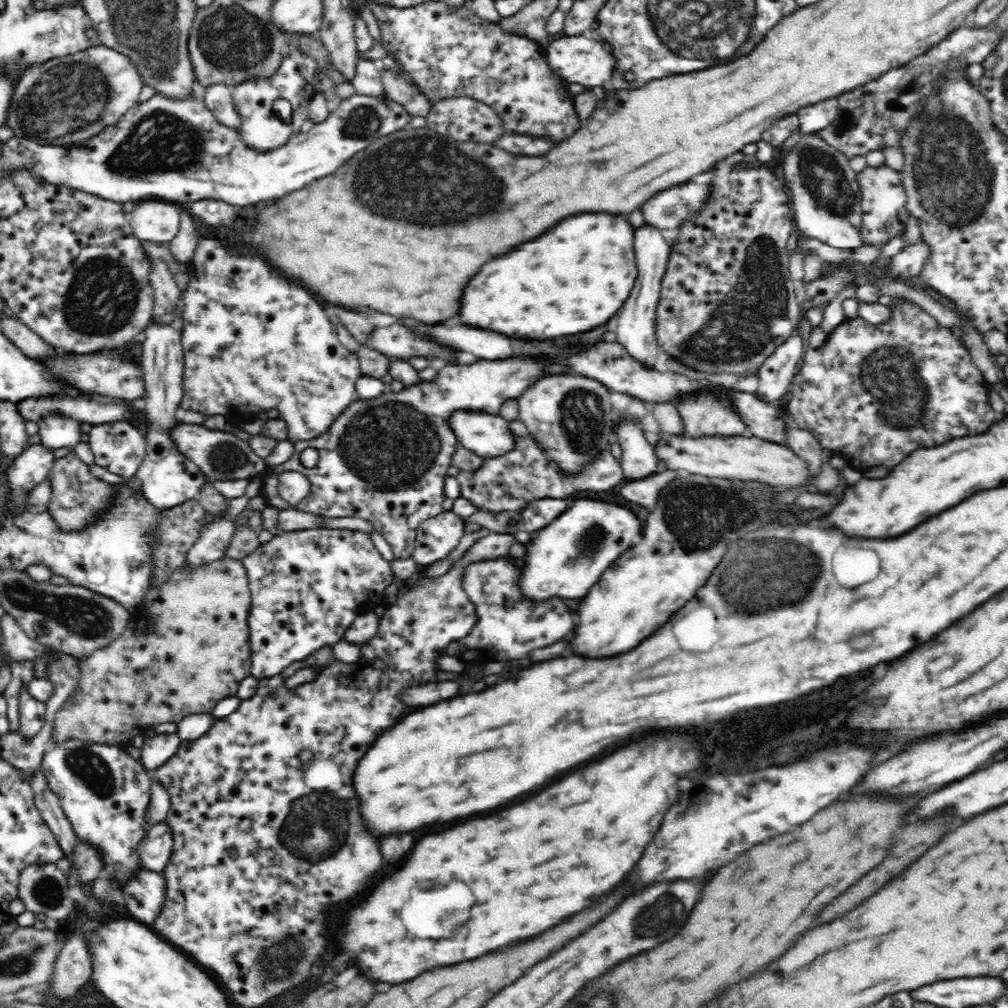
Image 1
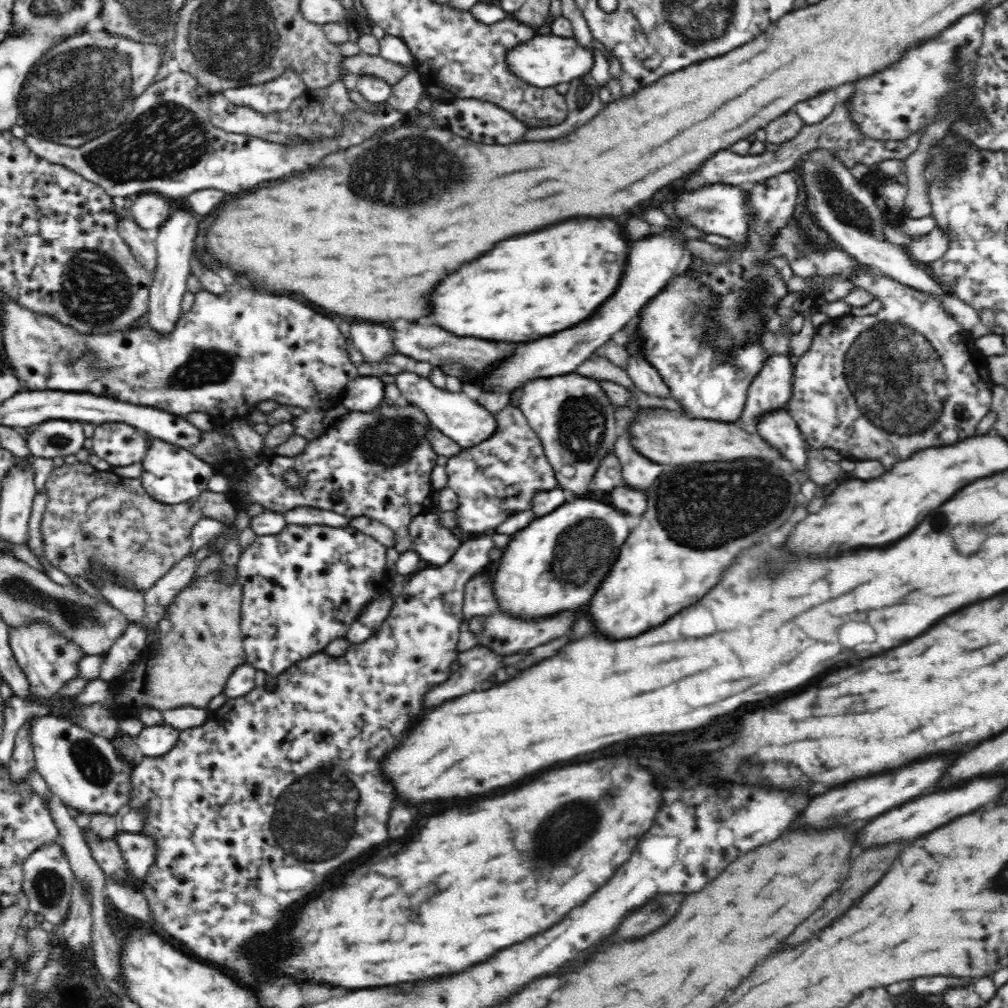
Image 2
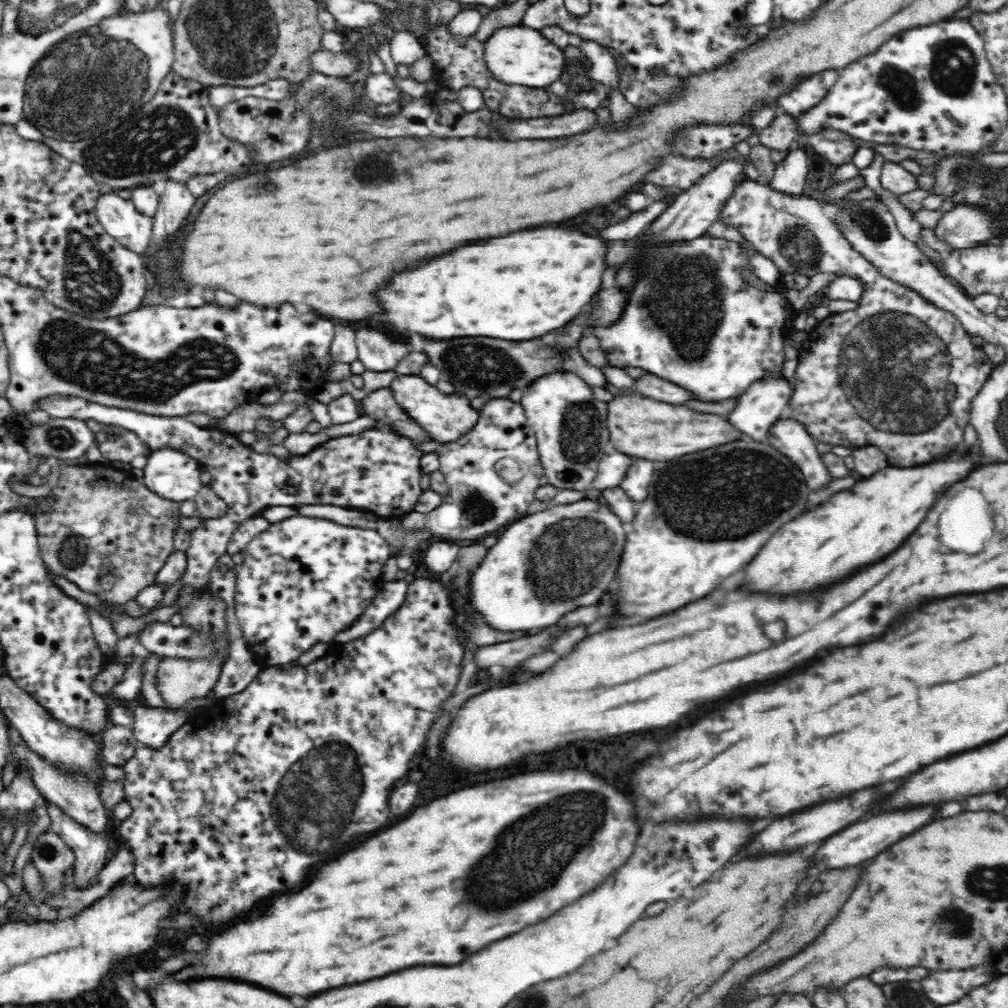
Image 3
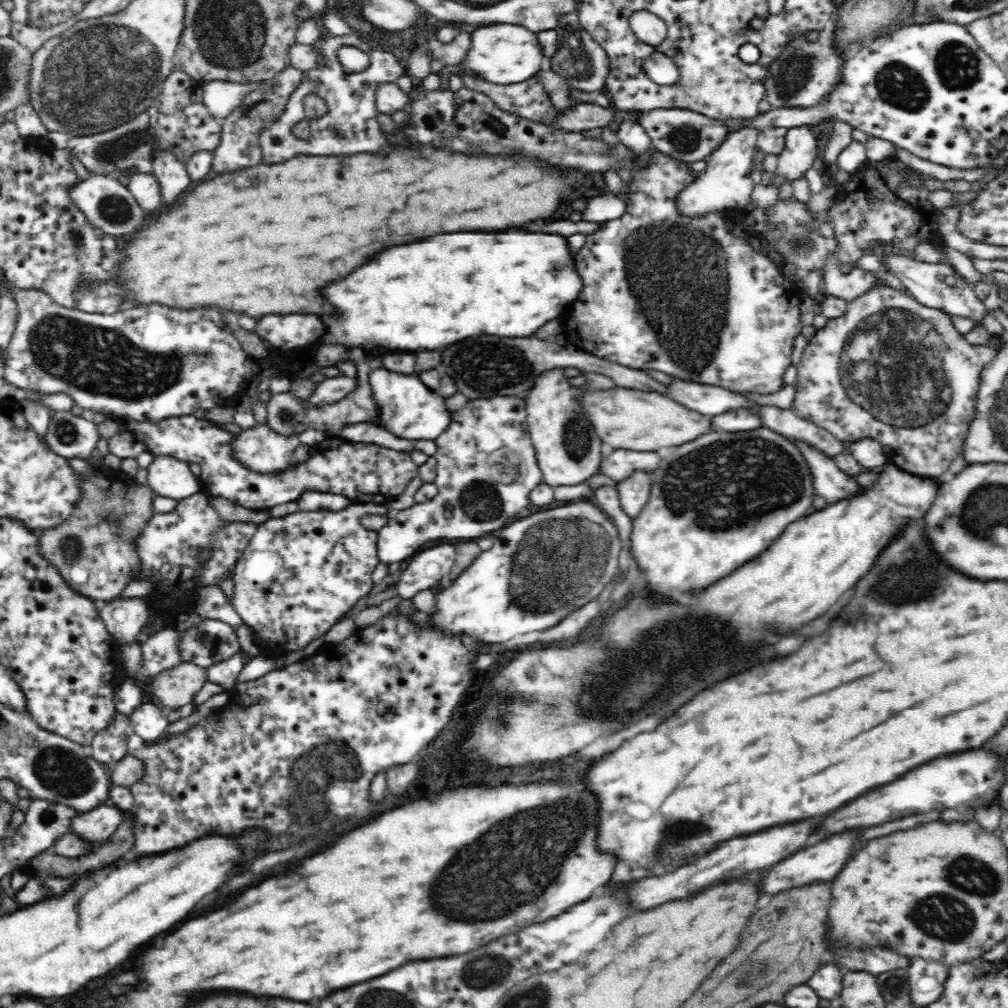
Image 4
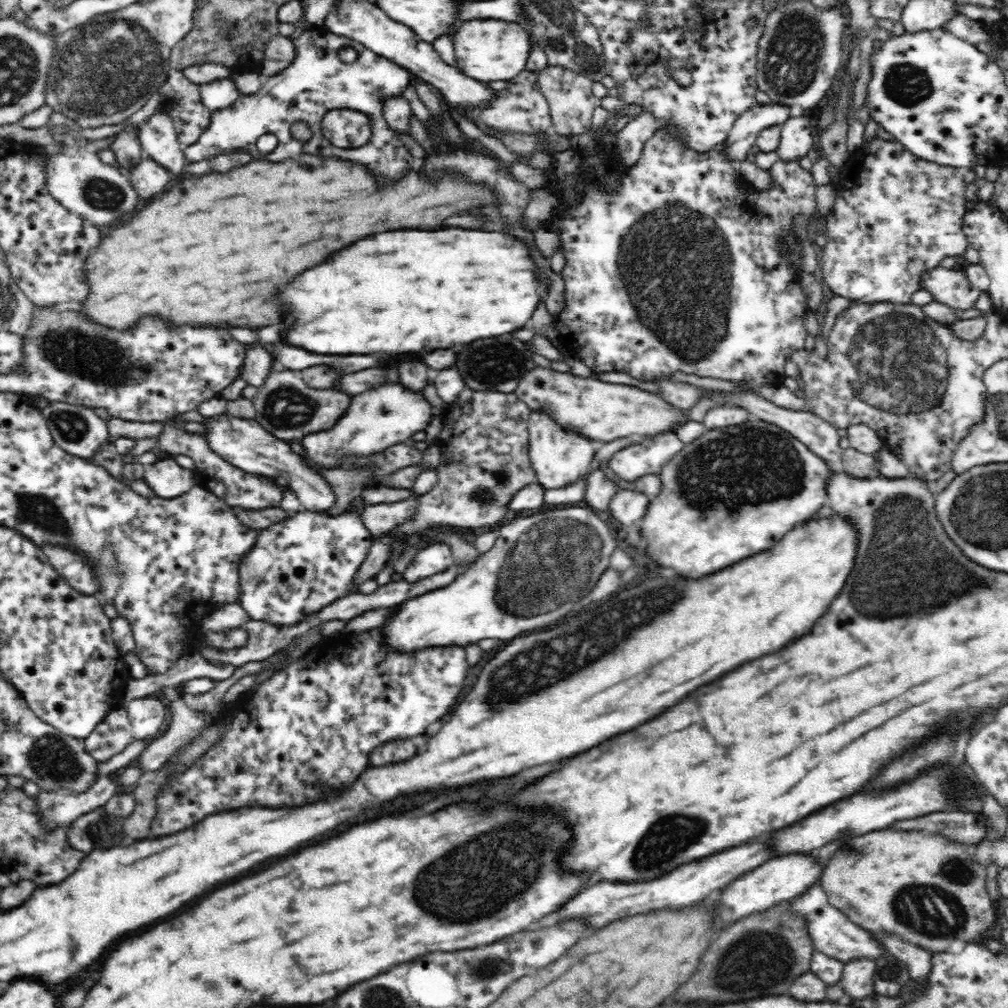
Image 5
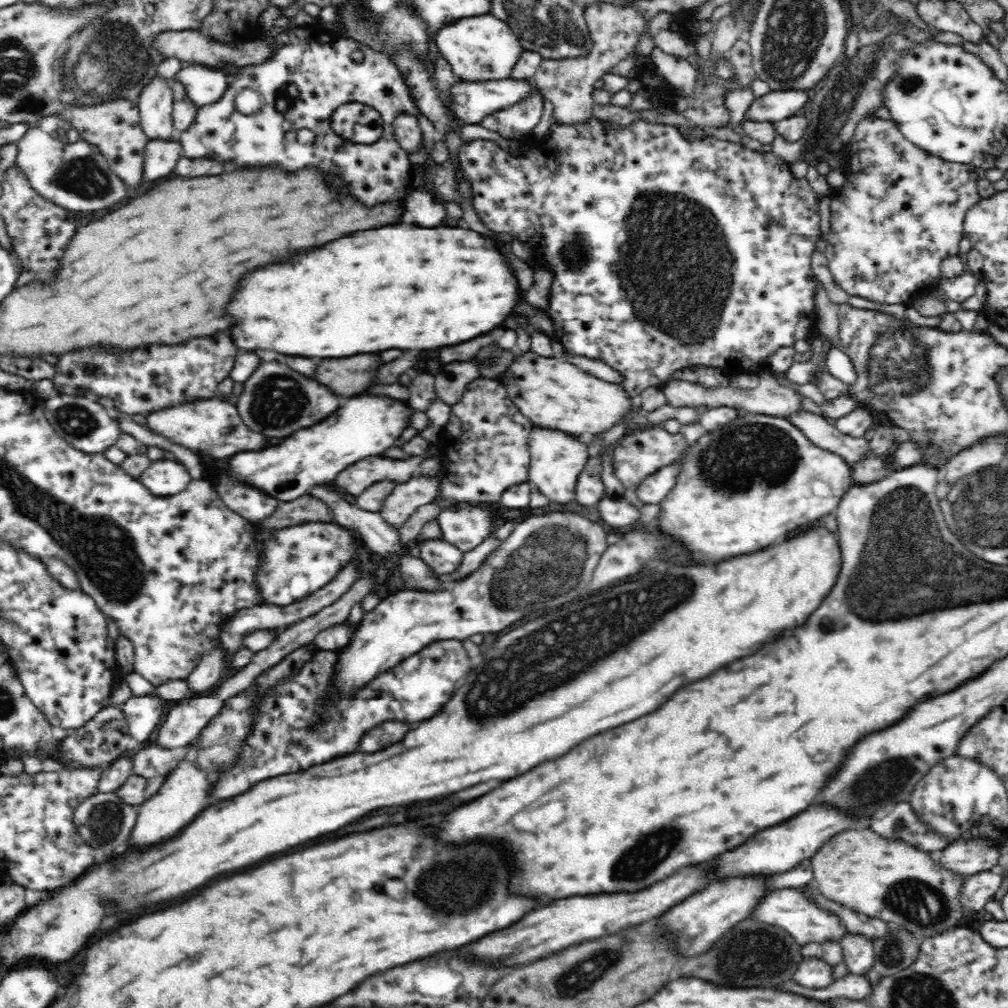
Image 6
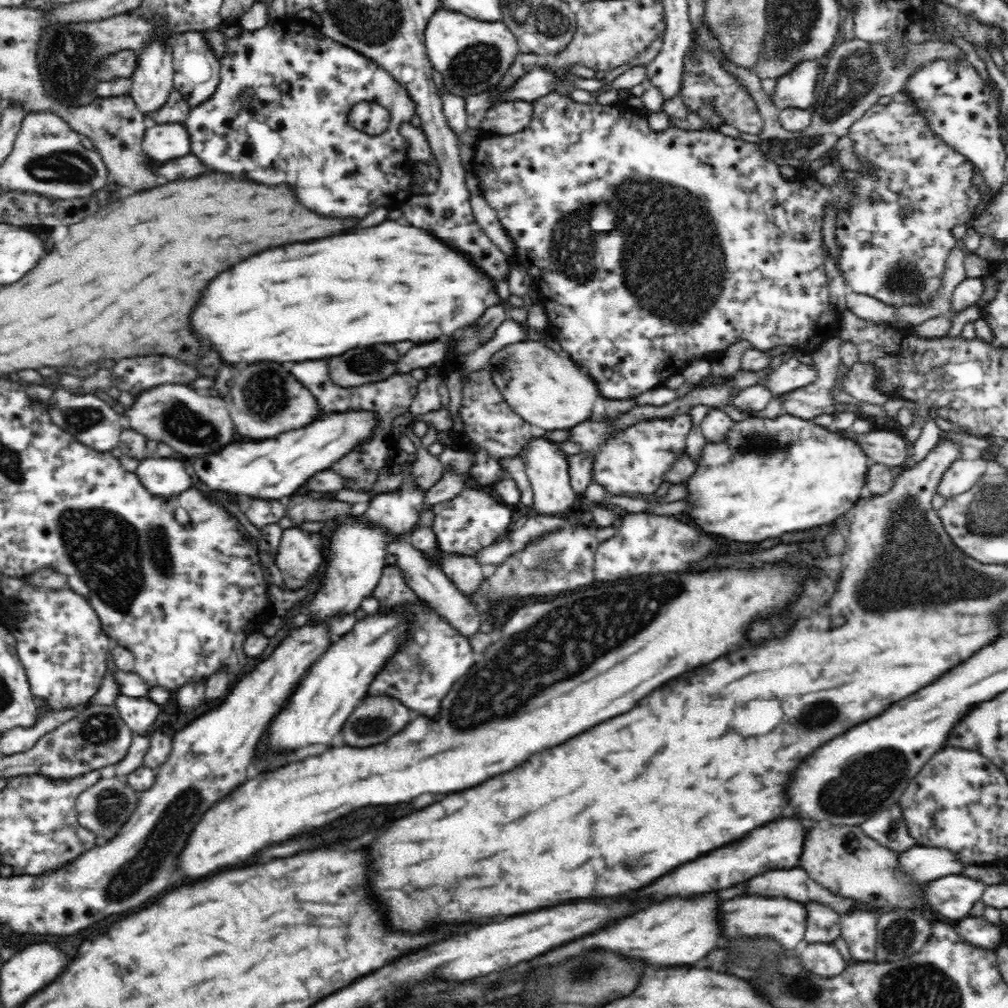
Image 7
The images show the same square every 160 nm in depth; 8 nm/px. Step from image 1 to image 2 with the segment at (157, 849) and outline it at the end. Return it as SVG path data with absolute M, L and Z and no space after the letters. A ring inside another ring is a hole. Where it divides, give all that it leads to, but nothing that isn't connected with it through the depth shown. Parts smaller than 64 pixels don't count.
M120 832L115 841L123 854L123 859L131 874L144 879L148 874L152 862L155 861L155 838L140 833Z

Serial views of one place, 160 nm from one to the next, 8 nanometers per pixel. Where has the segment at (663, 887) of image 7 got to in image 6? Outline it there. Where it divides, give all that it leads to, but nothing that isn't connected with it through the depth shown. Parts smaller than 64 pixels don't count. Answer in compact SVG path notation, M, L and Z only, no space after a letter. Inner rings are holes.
M810 806L808 810L790 818L788 822L758 832L744 846L718 856L716 864L714 864L718 868L716 878L721 880L728 876L776 874L792 870L804 858L811 858L813 854L816 854L824 842L829 841L834 835L847 831L861 819L861 817L852 818L854 822L848 822L848 818L840 818L840 814L836 814L836 810L828 810L828 806Z

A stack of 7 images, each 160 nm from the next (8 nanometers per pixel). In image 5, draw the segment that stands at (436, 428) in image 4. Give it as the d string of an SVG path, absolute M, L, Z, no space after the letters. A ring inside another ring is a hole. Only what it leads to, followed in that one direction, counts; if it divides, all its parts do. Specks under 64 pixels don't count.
M386 380L370 387L364 394L352 396L347 411L330 430L302 437L302 446L306 448L308 456L306 462L312 466L318 464L336 468L347 457L380 453L391 446L404 443L416 432L425 431L436 413L421 391L408 390L400 381Z

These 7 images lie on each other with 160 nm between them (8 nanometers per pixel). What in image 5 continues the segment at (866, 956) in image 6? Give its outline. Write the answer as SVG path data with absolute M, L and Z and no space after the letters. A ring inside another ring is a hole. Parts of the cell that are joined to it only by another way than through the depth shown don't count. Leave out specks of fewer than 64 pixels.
M854 959L844 965L840 983L846 1000L856 1002L876 995L875 969L875 962L868 959Z

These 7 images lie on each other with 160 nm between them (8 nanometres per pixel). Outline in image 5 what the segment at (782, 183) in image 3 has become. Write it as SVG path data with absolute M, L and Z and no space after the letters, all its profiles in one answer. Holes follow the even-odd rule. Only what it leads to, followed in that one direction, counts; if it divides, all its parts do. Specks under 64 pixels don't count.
M805 115L800 118L788 118L781 125L781 140L776 153L779 160L798 161L805 156L812 156L812 128Z

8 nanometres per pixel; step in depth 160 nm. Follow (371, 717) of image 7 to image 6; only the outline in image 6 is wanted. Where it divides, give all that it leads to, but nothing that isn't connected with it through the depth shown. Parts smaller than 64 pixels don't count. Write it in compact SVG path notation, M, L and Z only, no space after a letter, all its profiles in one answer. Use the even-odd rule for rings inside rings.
M384 721L364 734L360 741L359 751L374 753L376 750L384 750L384 748L400 742L407 730L416 726L416 723L404 723L404 721Z

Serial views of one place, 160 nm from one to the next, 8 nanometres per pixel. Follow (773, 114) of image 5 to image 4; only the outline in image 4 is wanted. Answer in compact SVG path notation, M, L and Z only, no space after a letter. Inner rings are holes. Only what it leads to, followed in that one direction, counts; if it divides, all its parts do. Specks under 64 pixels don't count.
M753 128L737 130L706 158L706 168L690 186L679 194L676 209L688 217L703 217L704 214L717 213L722 209L730 210L735 206L746 206L751 202L754 180L750 177L754 147L757 146L759 132Z

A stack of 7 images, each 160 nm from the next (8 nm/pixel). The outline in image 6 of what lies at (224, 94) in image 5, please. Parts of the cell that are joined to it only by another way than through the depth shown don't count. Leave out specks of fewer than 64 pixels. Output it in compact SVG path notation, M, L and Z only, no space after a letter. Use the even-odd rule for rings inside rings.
M186 63L175 79L184 85L188 97L198 107L220 102L230 86L228 77L212 70L212 66Z

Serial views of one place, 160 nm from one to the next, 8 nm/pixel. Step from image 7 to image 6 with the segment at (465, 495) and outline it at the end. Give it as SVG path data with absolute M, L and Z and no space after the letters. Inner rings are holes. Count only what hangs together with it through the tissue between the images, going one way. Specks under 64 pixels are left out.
M482 505L450 506L437 516L436 524L444 532L444 541L464 553L482 544L492 534L492 510L482 508Z

